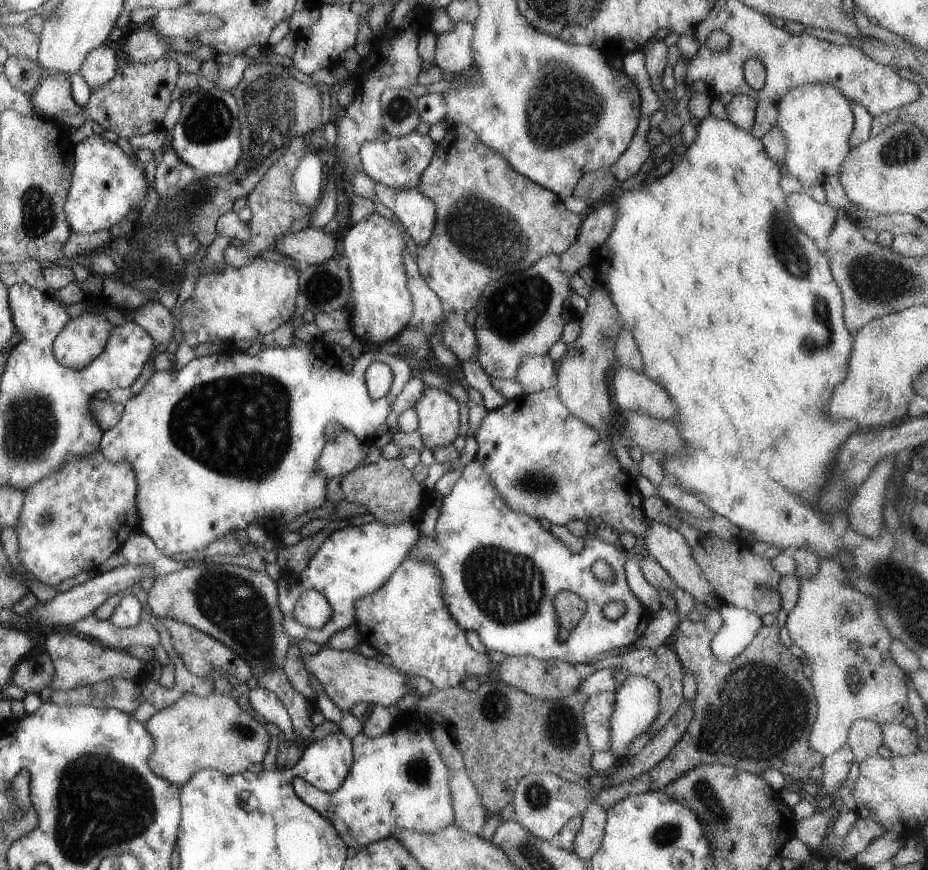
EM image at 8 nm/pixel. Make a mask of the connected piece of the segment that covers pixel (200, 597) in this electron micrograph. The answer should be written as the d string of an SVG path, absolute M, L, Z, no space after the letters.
M206 561L156 578L154 586L148 592L146 604L158 620L174 620L224 642L252 668L252 675L256 677L260 677L260 674L268 670L281 667L292 645L291 638L288 638L288 634L284 634L280 628L282 612L278 608L277 582L266 572L254 572L232 564L215 564Z

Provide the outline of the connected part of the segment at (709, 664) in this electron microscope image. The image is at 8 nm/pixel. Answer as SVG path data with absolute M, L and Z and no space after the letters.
M711 609L703 619L700 618L698 622L691 622L688 619L680 621L678 636L672 645L672 650L681 661L685 672L692 673L698 686L698 694L693 700L693 718L690 726L672 751L666 754L655 768L644 772L638 778L624 780L620 786L602 790L596 796L595 802L604 806L604 810L608 811L624 798L652 790L663 790L682 774L700 764L736 766L740 770L748 770L756 774L764 773L768 768L776 768L784 776L794 779L798 787L803 782L808 782L813 769L821 767L822 756L808 750L808 734L816 719L816 702L814 702L812 686L804 676L804 662L796 658L791 650L782 644L776 622L771 626L763 625L756 638L738 656L734 656L732 660L721 660L718 650L723 645L721 639L723 616L717 609Z

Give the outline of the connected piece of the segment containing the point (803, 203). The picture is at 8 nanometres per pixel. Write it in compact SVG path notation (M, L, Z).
M804 192L788 194L785 202L788 216L800 232L804 232L815 242L828 239L836 222L838 210L833 209L828 202L825 204L816 202L811 195Z

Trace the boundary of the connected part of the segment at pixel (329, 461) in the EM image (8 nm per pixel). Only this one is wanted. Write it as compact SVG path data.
M333 427L326 438L329 444L316 460L316 468L326 480L347 474L363 464L370 444L360 440L357 434Z

